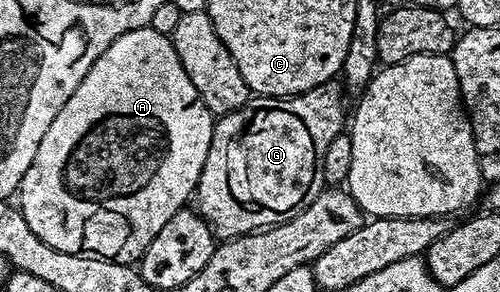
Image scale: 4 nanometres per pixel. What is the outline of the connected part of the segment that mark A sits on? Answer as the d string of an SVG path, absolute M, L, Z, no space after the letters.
M150 27L134 29L118 37L100 55L97 63L93 63L93 67L89 67L89 71L85 75L85 79L81 79L77 91L73 91L73 95L69 95L69 99L65 103L65 107L61 107L57 119L53 119L53 123L49 123L49 131L45 131L45 139L41 139L41 147L37 147L37 155L33 155L33 163L29 167L29 171L25 171L19 184L17 207L25 215L25 223L29 223L33 235L37 235L37 239L49 243L49 247L62 253L81 253L102 257L104 261L116 261L122 265L131 265L138 262L139 258L143 256L143 252L149 247L149 243L153 243L157 231L161 231L161 227L165 227L165 223L169 223L169 219L173 219L176 211L184 208L190 202L187 200L190 199L195 184L197 184L196 189L200 184L199 176L202 175L203 168L207 165L207 156L211 153L211 140L214 137L217 137L216 118L209 111L209 107L205 107L197 87L193 87L193 83L177 55L174 40L168 34L158 33Z

